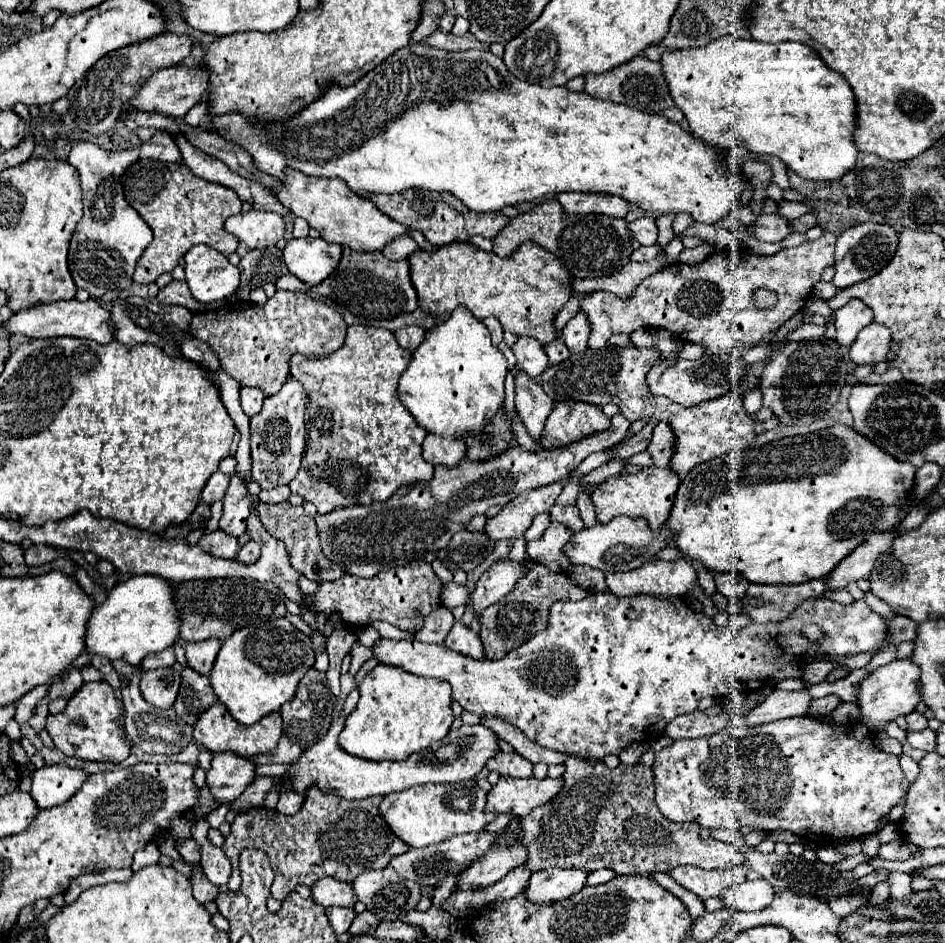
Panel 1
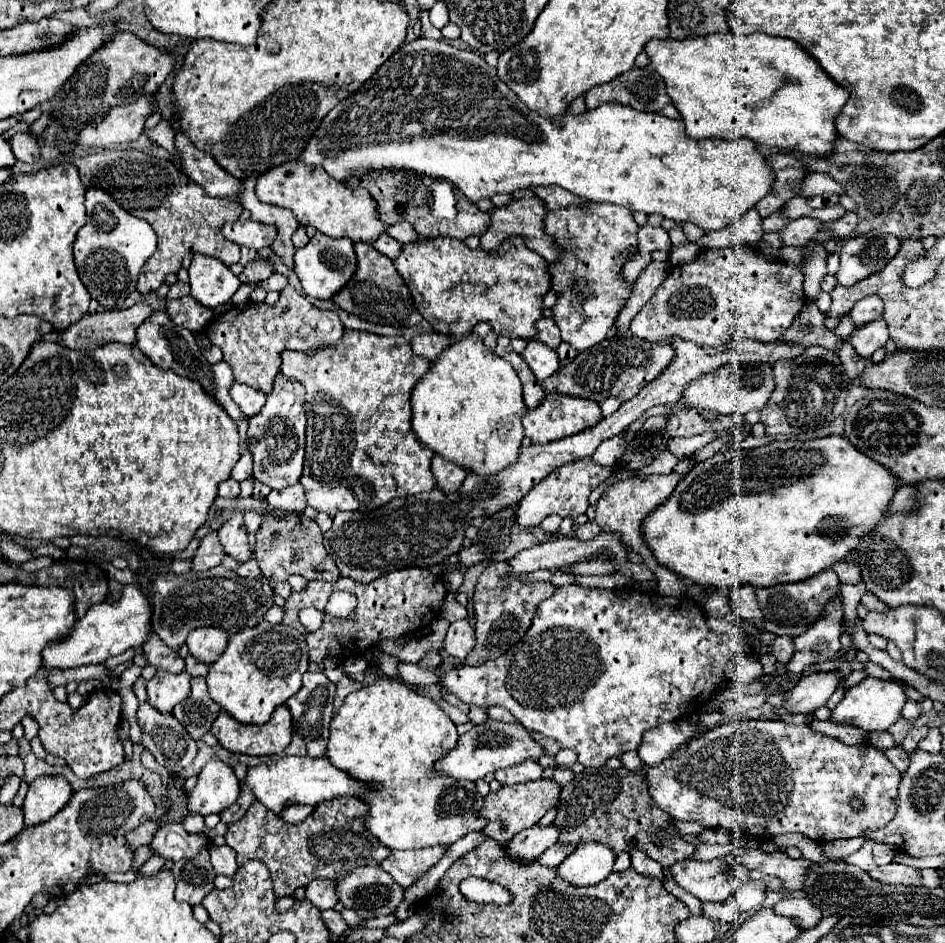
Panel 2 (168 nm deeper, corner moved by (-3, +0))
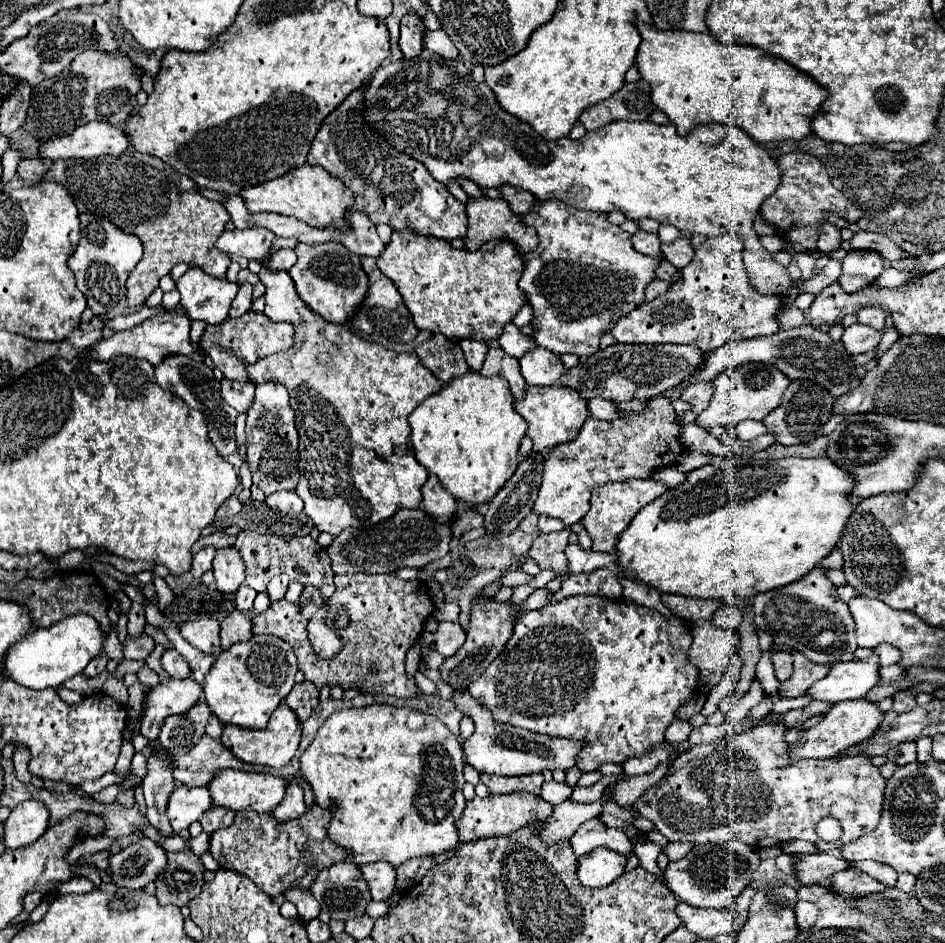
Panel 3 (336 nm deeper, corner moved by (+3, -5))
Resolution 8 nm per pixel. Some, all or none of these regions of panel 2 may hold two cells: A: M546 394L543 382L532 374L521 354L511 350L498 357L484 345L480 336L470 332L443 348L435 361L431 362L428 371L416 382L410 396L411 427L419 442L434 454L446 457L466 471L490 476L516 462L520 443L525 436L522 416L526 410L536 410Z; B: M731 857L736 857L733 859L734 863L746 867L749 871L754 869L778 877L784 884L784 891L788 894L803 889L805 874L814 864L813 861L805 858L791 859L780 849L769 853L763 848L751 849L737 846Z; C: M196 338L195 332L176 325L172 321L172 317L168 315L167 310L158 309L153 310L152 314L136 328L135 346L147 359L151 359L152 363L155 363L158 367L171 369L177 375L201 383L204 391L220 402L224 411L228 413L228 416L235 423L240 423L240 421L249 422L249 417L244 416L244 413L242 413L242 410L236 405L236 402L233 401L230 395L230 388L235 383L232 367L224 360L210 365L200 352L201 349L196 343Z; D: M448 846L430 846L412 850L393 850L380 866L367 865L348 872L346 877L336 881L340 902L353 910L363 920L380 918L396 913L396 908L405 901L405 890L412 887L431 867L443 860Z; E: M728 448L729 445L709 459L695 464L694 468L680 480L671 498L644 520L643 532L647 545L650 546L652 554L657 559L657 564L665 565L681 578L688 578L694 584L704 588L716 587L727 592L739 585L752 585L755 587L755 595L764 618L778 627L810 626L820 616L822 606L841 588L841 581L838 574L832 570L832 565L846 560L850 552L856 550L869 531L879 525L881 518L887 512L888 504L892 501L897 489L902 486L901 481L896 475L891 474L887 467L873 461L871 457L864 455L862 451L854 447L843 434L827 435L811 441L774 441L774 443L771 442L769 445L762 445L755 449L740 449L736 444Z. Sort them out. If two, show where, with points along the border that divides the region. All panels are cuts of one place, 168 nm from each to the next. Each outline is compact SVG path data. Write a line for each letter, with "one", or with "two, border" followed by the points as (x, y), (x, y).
A: two, border (502, 357), (517, 374), (522, 388), (523, 405), (526, 409)
B: one
C: two, border (211, 365), (211, 384), (215, 397)
D: two, border (378, 866), (381, 866), (404, 890)
E: two, border (831, 569), (821, 570), (804, 580), (755, 588)

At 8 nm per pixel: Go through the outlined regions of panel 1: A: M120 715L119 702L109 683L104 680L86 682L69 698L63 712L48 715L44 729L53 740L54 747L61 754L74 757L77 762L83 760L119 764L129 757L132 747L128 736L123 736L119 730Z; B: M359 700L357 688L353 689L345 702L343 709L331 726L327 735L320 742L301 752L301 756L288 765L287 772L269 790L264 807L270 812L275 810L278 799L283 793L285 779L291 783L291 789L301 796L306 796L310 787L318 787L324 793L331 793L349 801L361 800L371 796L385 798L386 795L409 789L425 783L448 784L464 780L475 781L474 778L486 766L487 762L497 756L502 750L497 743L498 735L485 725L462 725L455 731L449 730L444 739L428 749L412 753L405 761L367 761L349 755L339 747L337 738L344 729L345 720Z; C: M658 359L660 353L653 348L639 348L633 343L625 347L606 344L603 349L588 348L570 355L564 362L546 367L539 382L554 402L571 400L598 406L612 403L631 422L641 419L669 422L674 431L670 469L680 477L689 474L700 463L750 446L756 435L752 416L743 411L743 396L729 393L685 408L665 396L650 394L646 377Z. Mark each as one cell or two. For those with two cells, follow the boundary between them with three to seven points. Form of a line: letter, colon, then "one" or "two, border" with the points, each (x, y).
A: one
B: one
C: one

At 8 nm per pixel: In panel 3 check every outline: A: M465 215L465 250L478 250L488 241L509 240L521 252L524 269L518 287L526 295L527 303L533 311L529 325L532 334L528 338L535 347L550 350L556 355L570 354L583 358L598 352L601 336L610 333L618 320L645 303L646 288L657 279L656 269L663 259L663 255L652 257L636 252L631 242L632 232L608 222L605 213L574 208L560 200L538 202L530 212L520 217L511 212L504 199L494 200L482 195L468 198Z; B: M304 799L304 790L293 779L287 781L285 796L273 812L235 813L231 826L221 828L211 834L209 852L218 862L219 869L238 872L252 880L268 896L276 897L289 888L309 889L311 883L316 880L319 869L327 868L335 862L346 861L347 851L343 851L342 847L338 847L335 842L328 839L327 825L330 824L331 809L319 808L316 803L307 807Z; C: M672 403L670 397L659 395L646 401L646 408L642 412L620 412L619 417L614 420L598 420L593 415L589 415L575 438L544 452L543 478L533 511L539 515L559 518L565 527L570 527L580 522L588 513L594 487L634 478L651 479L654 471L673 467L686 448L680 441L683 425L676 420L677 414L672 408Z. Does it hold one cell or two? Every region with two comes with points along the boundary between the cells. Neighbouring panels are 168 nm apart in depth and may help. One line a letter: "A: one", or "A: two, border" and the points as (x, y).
A: two, border (521, 217), (524, 223), (534, 229), (538, 238), (538, 242), (529, 251), (522, 254)
B: two, border (306, 806), (298, 817), (286, 820), (279, 820), (272, 814), (273, 812)
C: one

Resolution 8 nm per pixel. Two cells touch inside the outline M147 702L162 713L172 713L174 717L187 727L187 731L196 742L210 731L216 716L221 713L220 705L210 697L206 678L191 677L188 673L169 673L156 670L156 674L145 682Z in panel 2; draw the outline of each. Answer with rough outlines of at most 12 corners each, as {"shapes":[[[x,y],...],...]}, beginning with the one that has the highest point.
{"shapes":[[[156,670],[145,682],[147,702],[172,713],[188,698],[191,675]],[[191,677],[190,695],[172,714],[199,742],[221,708],[206,678]]]}

